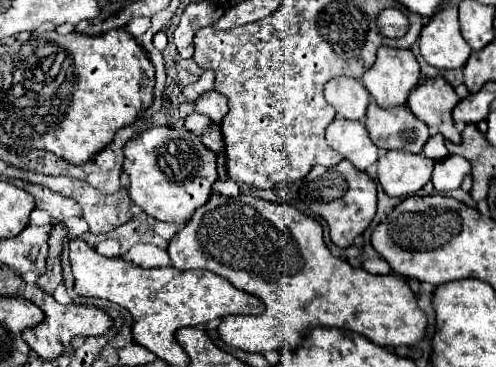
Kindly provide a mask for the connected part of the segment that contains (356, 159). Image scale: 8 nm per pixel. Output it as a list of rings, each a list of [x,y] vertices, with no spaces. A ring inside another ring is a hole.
[[[335,118],[327,128],[327,144],[357,170],[365,170],[379,158],[377,146],[371,142],[365,124],[359,120]]]

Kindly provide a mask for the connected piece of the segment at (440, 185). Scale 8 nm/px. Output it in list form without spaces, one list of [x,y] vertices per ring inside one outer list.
[[[447,156],[445,160],[439,160],[433,170],[433,186],[437,192],[449,192],[461,186],[461,180],[465,174],[471,172],[471,164],[461,156]]]

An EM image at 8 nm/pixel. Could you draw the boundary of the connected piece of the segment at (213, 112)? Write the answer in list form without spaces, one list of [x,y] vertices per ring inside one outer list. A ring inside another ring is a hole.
[[[211,90],[205,96],[201,96],[199,102],[195,102],[195,110],[199,114],[209,116],[213,122],[221,122],[223,116],[229,112],[229,106],[227,106],[227,98],[223,94]]]

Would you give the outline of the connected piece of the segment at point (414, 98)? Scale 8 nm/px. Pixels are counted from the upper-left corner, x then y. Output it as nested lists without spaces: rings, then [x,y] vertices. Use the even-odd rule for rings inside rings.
[[[427,78],[415,90],[411,90],[407,106],[427,126],[435,126],[453,144],[461,142],[461,136],[453,124],[451,110],[459,102],[453,86],[443,78]]]

